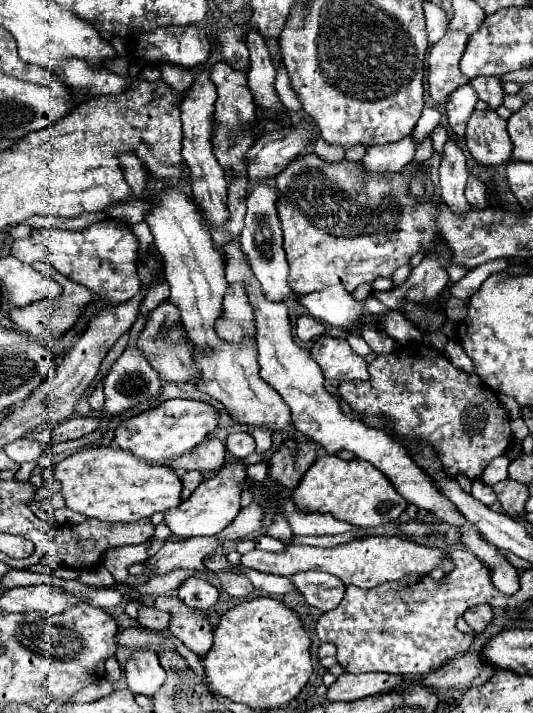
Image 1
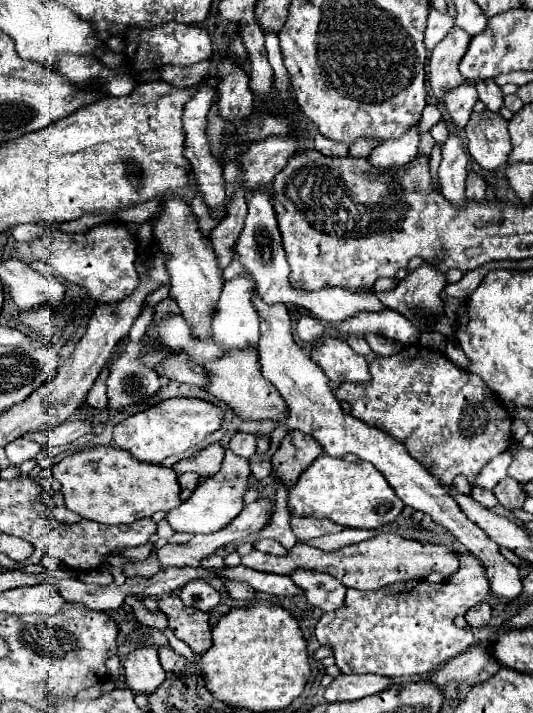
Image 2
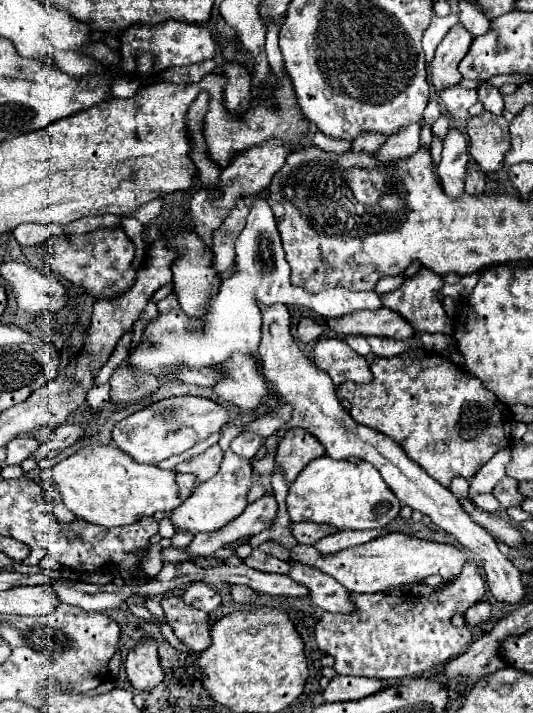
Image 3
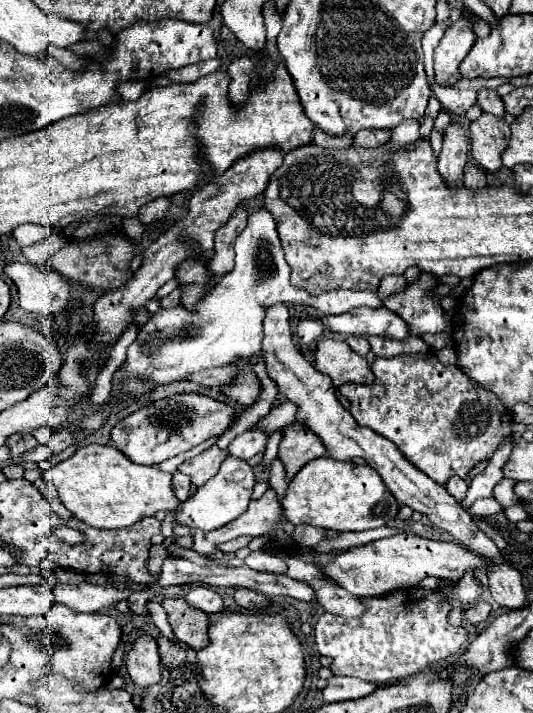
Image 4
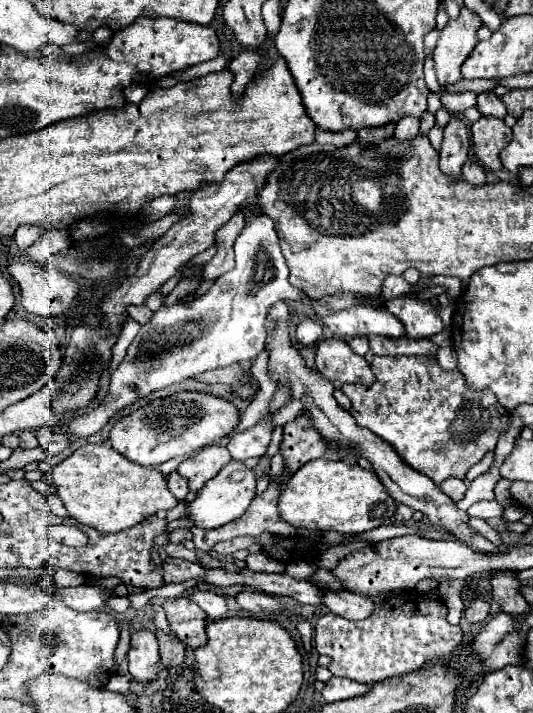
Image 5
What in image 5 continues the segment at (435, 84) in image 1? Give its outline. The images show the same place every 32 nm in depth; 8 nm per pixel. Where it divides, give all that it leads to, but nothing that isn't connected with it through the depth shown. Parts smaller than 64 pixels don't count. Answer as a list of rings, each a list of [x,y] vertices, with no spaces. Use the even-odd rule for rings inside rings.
[[[462,6],[458,18],[448,20],[448,24],[442,28],[440,40],[434,48],[434,70],[442,86],[462,80],[460,68],[478,44],[476,32],[480,26],[480,16],[468,6]]]

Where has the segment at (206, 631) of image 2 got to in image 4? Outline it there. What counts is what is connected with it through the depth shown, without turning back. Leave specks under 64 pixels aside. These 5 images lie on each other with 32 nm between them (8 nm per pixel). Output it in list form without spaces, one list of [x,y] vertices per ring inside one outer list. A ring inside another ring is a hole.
[[[182,596],[178,598],[166,598],[162,602],[166,614],[168,614],[168,622],[172,626],[174,636],[188,648],[192,650],[200,650],[208,644],[208,616],[206,612],[202,612],[200,608],[194,608],[192,604],[188,604]]]

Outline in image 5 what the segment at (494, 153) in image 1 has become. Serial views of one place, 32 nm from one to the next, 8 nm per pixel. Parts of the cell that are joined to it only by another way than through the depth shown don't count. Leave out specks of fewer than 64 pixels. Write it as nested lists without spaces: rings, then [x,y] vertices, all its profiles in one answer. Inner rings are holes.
[[[480,118],[472,124],[472,144],[476,158],[488,170],[502,170],[500,150],[512,140],[512,130],[504,120]]]

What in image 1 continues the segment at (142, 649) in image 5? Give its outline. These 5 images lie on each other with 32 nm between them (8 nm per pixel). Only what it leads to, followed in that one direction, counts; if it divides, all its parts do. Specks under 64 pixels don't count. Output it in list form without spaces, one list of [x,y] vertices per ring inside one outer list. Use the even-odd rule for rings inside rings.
[[[136,650],[124,666],[128,688],[134,694],[154,696],[166,680],[166,672],[158,662],[158,654],[154,650]]]

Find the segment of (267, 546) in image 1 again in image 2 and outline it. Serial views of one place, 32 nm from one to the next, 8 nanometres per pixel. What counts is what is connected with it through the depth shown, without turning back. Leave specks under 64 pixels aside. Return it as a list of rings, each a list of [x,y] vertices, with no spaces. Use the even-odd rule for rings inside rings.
[[[261,539],[256,545],[255,548],[262,552],[277,556],[285,556],[288,551],[277,541],[272,539]]]

